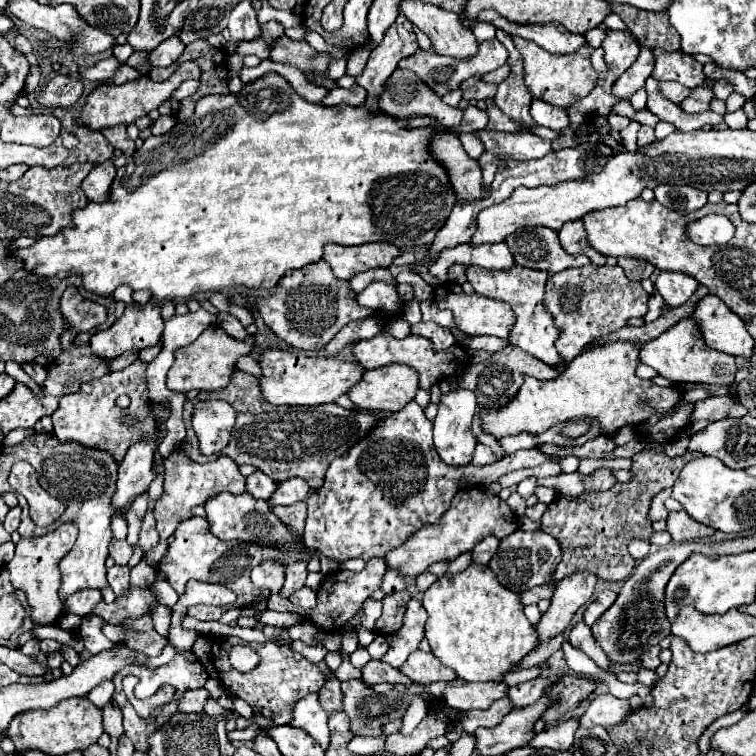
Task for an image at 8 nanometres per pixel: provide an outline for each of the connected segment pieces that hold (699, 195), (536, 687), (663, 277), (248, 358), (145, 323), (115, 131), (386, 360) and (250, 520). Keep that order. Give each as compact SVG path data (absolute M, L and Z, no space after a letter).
M660 184L654 188L656 200L672 210L678 212L690 212L690 210L698 210L706 204L708 194L694 188L694 186L676 186L676 184Z
M544 678L522 682L508 690L508 698L514 708L526 708L528 704L534 704L542 696L544 688L548 688L550 684L552 684L552 680L544 680Z
M660 272L656 278L656 290L662 294L664 302L670 308L682 306L694 294L696 288L696 280L682 272Z
M251 355L242 356L236 363L235 368L250 373L255 377L262 375L259 364L257 365L257 361Z
M150 300L144 306L142 304L126 306L122 318L116 320L114 326L96 332L90 338L90 348L92 348L92 354L96 354L100 358L114 358L114 356L120 356L120 354L124 354L128 350L140 352L144 348L156 346L160 342L160 338L162 338L162 330L164 330L164 322L162 322L162 316L160 316L160 304Z
M120 124L120 126L112 126L112 128L106 128L106 130L102 130L102 134L108 138L108 142L110 142L114 148L122 150L126 156L130 156L130 154L136 150L134 140L128 138L128 134L126 134L126 126L124 126L124 124Z
M380 332L376 338L370 338L370 340L360 340L354 344L352 348L352 354L356 358L356 362L370 370L370 368L380 368L380 366L386 366L386 364L406 364L410 368L414 368L418 372L418 378L420 378L420 388L424 390L430 390L430 386L434 382L438 382L440 378L446 378L446 376L452 376L452 374L460 374L466 364L468 364L468 356L466 356L466 350L462 346L452 346L450 350L446 352L434 352L432 350L432 342L426 340L426 338L420 338L420 336L414 336L410 334L408 338L394 338L390 336L388 332Z
M242 492L242 494L236 494L236 496L234 494L218 494L218 496L210 498L206 502L206 518L208 518L212 534L218 536L220 540L242 540L242 542L260 544L260 546L274 546L274 548L284 548L284 550L300 550L304 560L312 560L312 558L320 560L322 574L336 572L340 568L340 564L336 564L334 560L326 558L318 550L306 548L302 538L296 536L288 526L282 524L282 520L270 510L266 500L258 500L252 494L248 494L248 492Z

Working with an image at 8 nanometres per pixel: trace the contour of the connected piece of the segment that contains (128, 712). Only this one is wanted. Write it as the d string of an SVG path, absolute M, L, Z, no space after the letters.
M118 672L118 674L112 678L112 682L114 682L114 686L116 686L112 698L116 700L116 704L120 706L120 710L122 710L122 714L124 714L124 734L132 740L132 744L134 744L136 750L148 752L148 736L150 736L156 728L154 728L150 722L144 722L144 720L140 720L140 718L136 716L132 704L128 702L128 698L126 698L124 692L122 692L122 678L124 678L124 672Z

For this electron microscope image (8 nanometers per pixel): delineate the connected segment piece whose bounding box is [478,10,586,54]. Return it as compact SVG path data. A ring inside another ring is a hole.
M492 10L480 12L478 20L490 22L496 28L500 28L512 36L522 36L526 40L532 40L540 48L544 48L546 52L552 52L552 54L572 54L580 46L586 44L584 36L578 36L578 34L564 30L560 24L532 24L532 26L514 24L514 22L508 22L504 18L496 16L496 12L492 12Z

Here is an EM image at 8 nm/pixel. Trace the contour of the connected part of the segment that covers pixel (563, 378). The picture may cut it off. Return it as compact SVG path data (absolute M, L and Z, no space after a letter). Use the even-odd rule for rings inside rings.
M610 342L592 350L584 350L576 356L564 372L554 380L536 380L532 376L524 378L518 394L502 408L478 408L480 426L486 434L494 438L504 438L512 434L532 434L538 436L552 428L554 424L566 422L570 418L590 418L600 424L602 434L612 436L622 426L632 426L648 420L656 412L670 410L680 392L674 388L654 386L650 380L640 380L634 370L638 366L640 346L630 342Z

